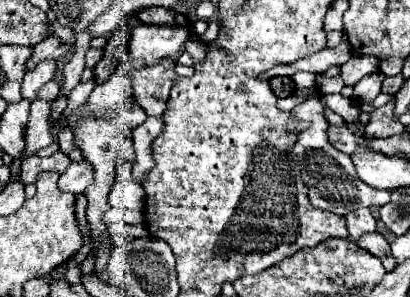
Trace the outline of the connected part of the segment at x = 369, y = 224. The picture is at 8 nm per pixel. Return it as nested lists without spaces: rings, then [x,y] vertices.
[[[360,208],[356,212],[350,212],[346,216],[346,228],[348,228],[348,240],[350,242],[358,242],[360,236],[364,236],[366,232],[378,230],[376,220],[368,208]]]

